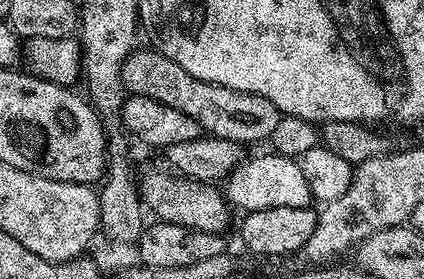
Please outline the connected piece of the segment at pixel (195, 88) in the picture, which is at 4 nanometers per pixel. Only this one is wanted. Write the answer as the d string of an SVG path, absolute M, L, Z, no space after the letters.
M134 48L125 62L122 63L121 84L134 97L155 99L159 103L167 103L167 107L175 107L175 111L183 111L183 115L191 115L191 119L195 119L195 123L199 123L199 127L206 134L219 139L238 141L245 147L249 146L251 141L268 142L273 136L276 124L283 116L275 107L275 103L271 103L271 99L267 99L263 95L231 91L231 87L203 83L203 79L195 79L195 75L187 75L187 71L183 71L183 67L179 67L179 63L175 63L175 59L171 59L164 51L157 50L156 53L153 49Z

